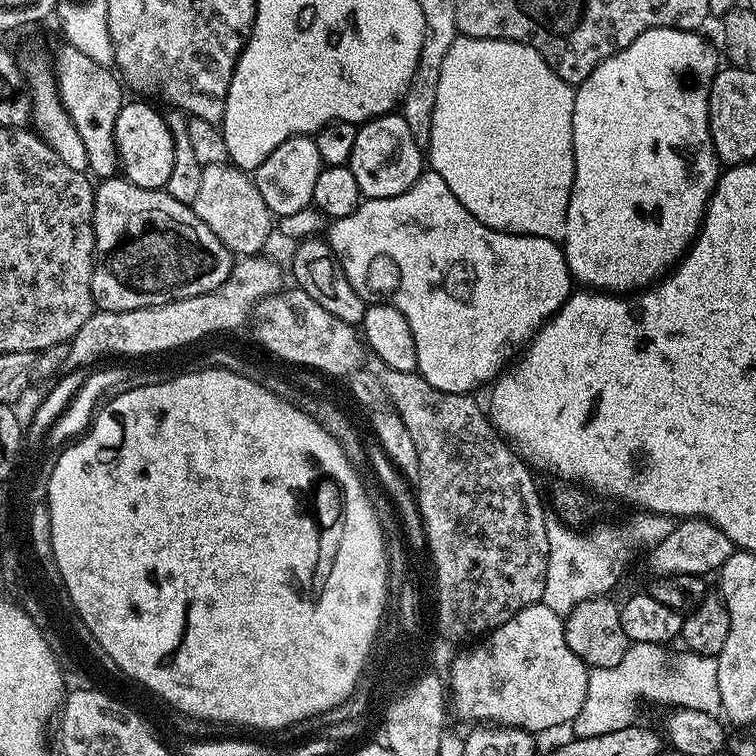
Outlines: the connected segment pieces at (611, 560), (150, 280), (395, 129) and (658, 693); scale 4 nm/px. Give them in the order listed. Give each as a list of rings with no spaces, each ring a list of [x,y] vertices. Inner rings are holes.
[[[647,510],[622,524],[596,524],[584,534],[572,529],[557,513],[545,513],[547,564],[546,582],[543,586],[544,603],[548,609],[561,616],[568,614],[572,605],[594,596],[611,593],[620,574],[638,551],[652,551],[672,532],[673,521]]]
[[[117,174],[101,179],[94,188],[96,194],[96,205],[94,206],[94,214],[92,215],[92,225],[96,231],[96,256],[98,263],[95,265],[94,272],[98,277],[98,284],[104,288],[116,288],[119,284],[129,284],[132,288],[137,288],[140,292],[160,292],[163,288],[176,288],[179,284],[188,284],[191,280],[196,280],[199,276],[204,276],[216,264],[216,251],[221,251],[222,245],[212,233],[212,228],[206,226],[206,222],[202,222],[198,218],[198,214],[193,210],[191,204],[183,204],[178,202],[178,198],[174,198],[164,188],[143,188],[134,182],[124,179],[123,175]]]
[[[389,114],[375,116],[357,127],[354,150],[350,150],[346,167],[354,174],[361,197],[371,198],[393,196],[395,192],[404,191],[413,180],[420,177],[425,164],[421,141],[410,134],[410,126],[406,126],[403,115]]]
[[[632,642],[616,666],[592,668],[588,673],[584,701],[570,722],[573,733],[576,736],[597,736],[623,728],[629,719],[628,711],[639,700],[648,704],[670,704],[673,709],[693,708],[719,713],[722,672],[717,661],[697,652],[679,650],[668,653],[666,649],[664,644]]]

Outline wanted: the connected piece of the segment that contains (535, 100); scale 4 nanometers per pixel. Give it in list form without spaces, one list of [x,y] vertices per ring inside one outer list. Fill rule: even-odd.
[[[457,35],[456,41],[446,50],[446,58],[442,58],[442,66],[438,74],[438,92],[434,98],[434,114],[430,134],[426,141],[426,160],[431,171],[438,173],[442,182],[450,186],[454,198],[470,210],[470,214],[486,226],[499,232],[513,232],[523,236],[541,236],[559,241],[564,234],[564,223],[568,213],[568,199],[572,193],[574,182],[574,134],[572,133],[572,115],[574,114],[573,85],[568,84],[553,68],[544,61],[539,50],[523,39],[509,40],[495,36]]]

